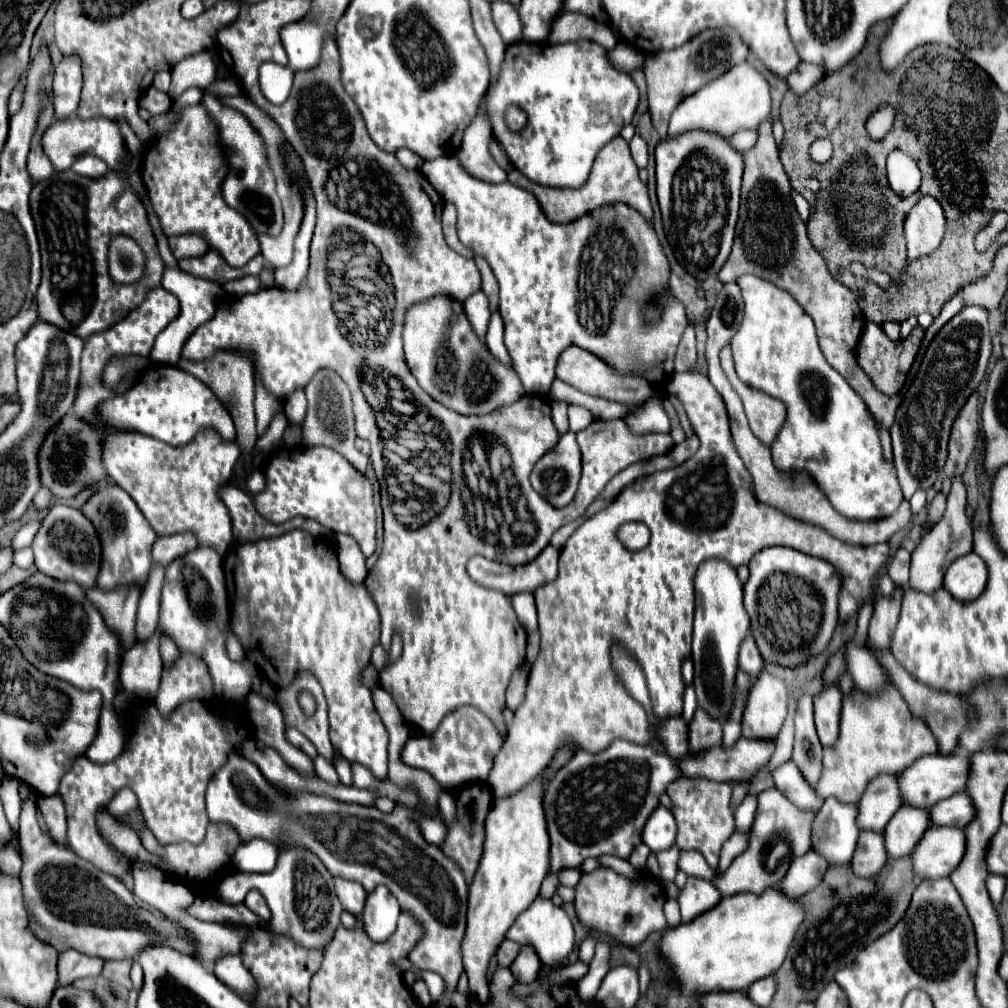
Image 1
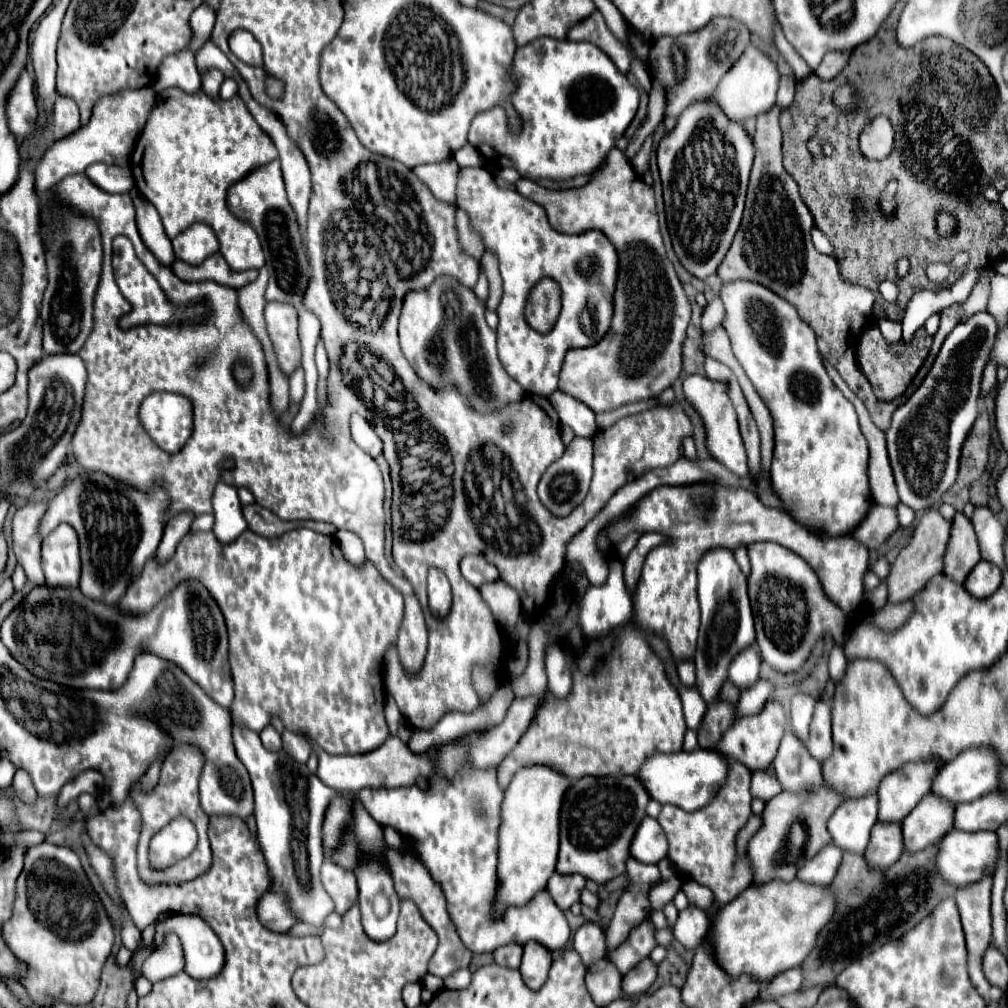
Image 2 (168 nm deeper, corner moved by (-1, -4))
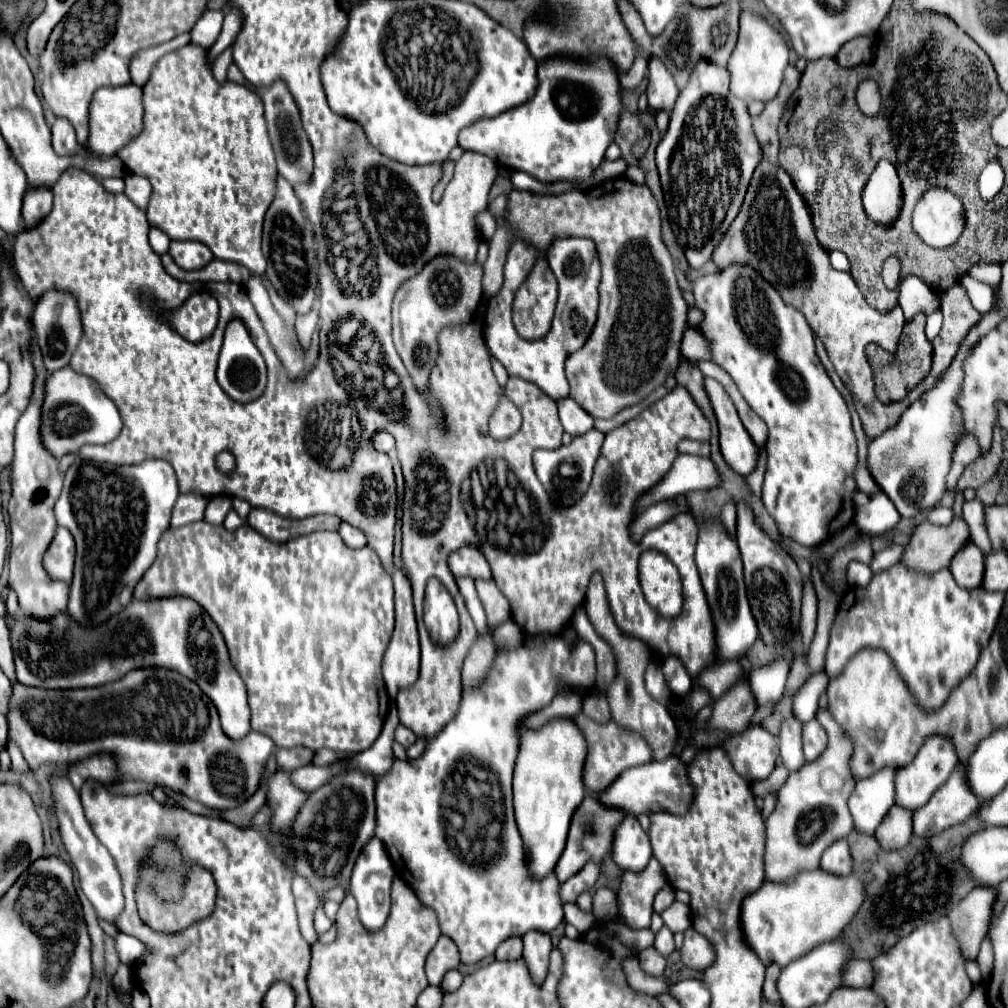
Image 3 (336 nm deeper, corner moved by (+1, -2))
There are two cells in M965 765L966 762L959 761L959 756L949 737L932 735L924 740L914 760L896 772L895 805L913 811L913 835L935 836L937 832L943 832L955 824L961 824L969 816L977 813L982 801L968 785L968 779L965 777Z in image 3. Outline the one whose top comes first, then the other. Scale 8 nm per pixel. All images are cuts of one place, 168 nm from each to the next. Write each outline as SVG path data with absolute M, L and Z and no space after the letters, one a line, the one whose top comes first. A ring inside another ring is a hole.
M939 735L928 736L914 760L896 772L895 805L912 811L925 806L934 792L948 781L950 774L959 766L959 763L959 756L949 737Z
M960 762L959 766L950 774L948 781L934 792L930 801L925 806L913 811L913 835L919 837L935 836L937 832L943 832L955 824L961 824L969 816L977 813L982 801L968 785L968 779L965 777L965 765L966 762Z

